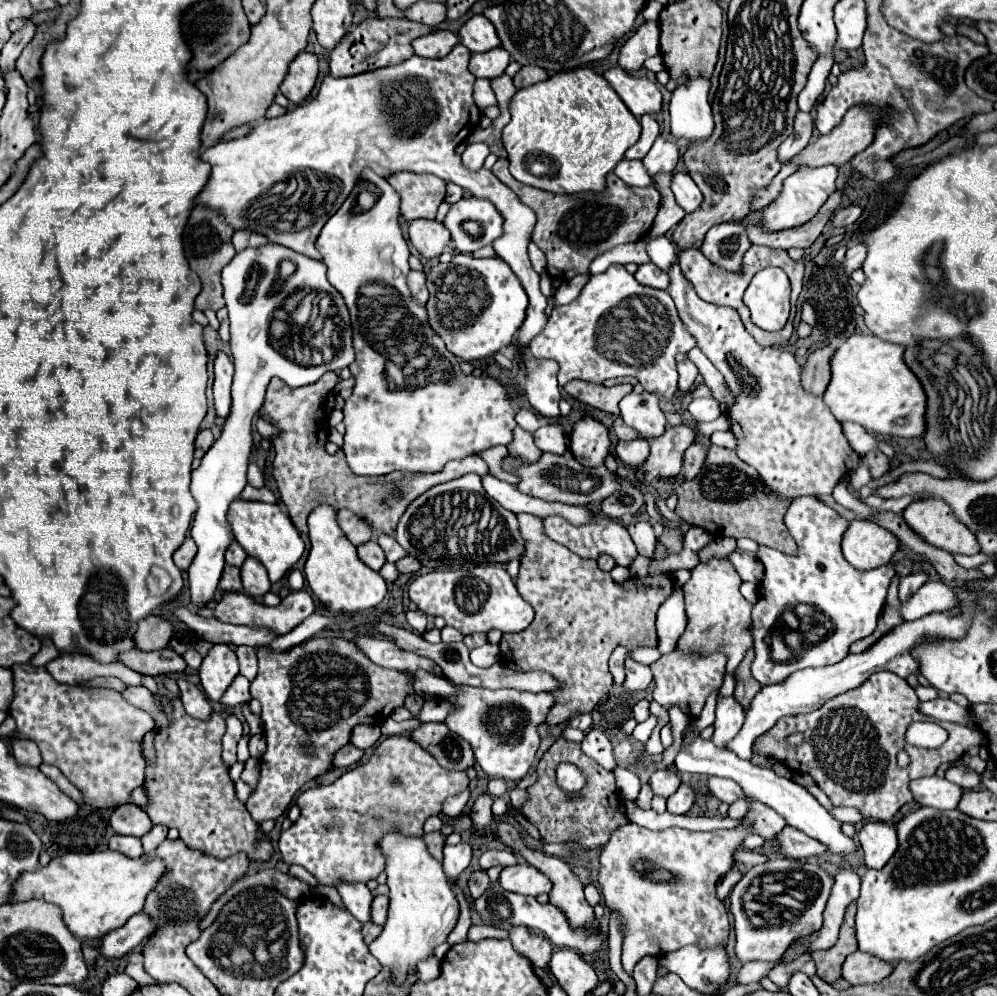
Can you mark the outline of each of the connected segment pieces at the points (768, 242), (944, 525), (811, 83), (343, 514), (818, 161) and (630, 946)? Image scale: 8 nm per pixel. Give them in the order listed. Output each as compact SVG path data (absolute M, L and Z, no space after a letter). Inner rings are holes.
M833 192L829 196L829 200L821 206L817 216L811 218L809 222L805 222L805 226L789 228L789 230L783 230L783 232L761 232L761 228L757 224L749 224L747 226L749 240L751 240L751 244L781 248L781 250L809 248L817 240L817 236L821 234L825 224L831 220L833 212L839 208L839 202L841 202L841 192Z
M939 498L917 500L903 512L905 522L929 544L953 554L977 554L981 550L975 534L961 524L951 508Z
M833 54L831 56L821 56L813 64L811 74L809 74L809 80L807 80L807 84L801 90L799 100L797 100L797 106L799 106L801 112L811 112L813 110L815 102L819 100L819 96L825 90L825 82L827 82L827 76L829 76L831 66L833 66Z
M341 510L341 512L337 514L337 520L339 520L339 526L343 528L345 536L347 536L355 546L365 544L365 542L369 542L369 540L375 538L375 532L373 532L373 528L369 526L369 522L363 520L363 518L359 518L359 516L355 516L355 514L349 512L349 510Z
M851 108L847 110L847 114L843 116L841 124L835 126L827 136L821 136L819 140L807 144L797 156L793 156L789 162L795 164L797 168L803 168L803 166L809 166L809 168L815 168L815 166L827 166L827 164L833 164L833 166L843 166L847 164L857 152L865 150L871 142L873 142L873 136L875 136L875 126L877 126L877 120L883 116L883 112L875 112L873 108Z
M751 802L751 812L747 814L747 820L753 820L753 826L749 828L735 828L735 830L713 830L713 832L693 832L685 828L665 828L659 832L647 830L637 824L625 824L619 826L609 842L603 846L599 862L599 886L601 894L605 898L605 906L611 912L617 912L623 920L623 968L633 974L635 964L645 956L665 956L677 948L683 948L687 944L695 944L699 948L713 948L727 942L729 934L729 920L727 920L727 908L715 898L715 886L717 880L727 874L733 868L733 850L745 840L749 832L757 832L763 838L773 838L781 828L785 828L785 818L769 806L761 802ZM637 862L649 862L657 868L665 868L673 874L673 882L651 882L647 880L647 874L641 874L635 870Z

